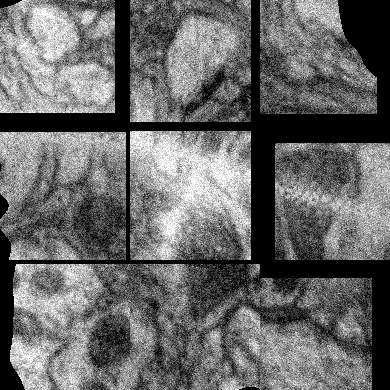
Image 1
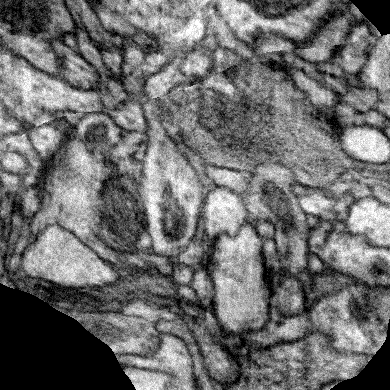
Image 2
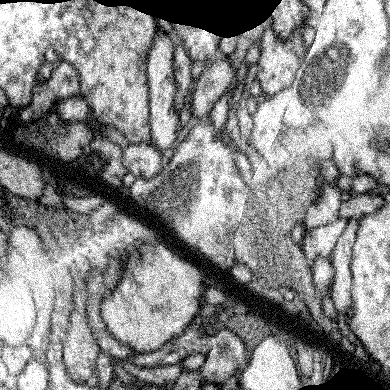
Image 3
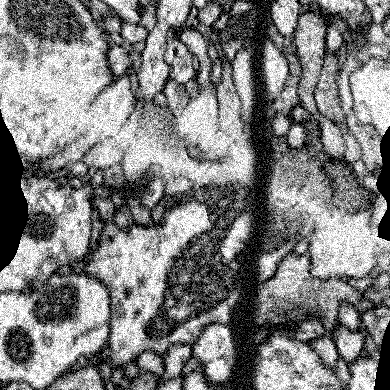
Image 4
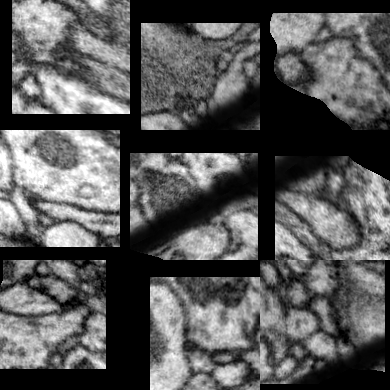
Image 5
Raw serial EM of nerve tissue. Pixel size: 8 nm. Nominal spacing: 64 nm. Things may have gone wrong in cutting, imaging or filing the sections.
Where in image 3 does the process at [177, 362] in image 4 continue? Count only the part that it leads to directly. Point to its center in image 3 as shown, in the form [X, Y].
[216, 80]

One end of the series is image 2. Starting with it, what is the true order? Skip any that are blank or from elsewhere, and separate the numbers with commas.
2, 5, 3, 1, 4

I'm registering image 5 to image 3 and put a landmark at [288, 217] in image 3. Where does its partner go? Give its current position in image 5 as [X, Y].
[160, 40]

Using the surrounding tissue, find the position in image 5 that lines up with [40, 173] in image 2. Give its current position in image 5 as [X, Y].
[336, 317]

